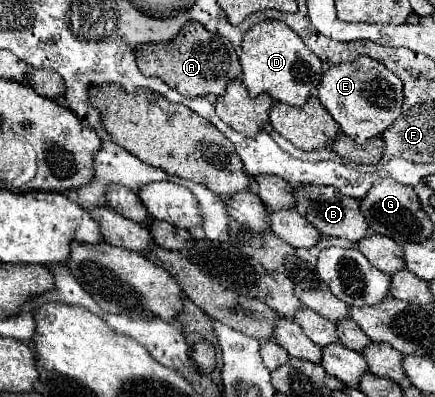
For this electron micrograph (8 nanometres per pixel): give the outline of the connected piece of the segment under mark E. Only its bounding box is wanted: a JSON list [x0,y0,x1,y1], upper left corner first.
[317,56,403,144]

